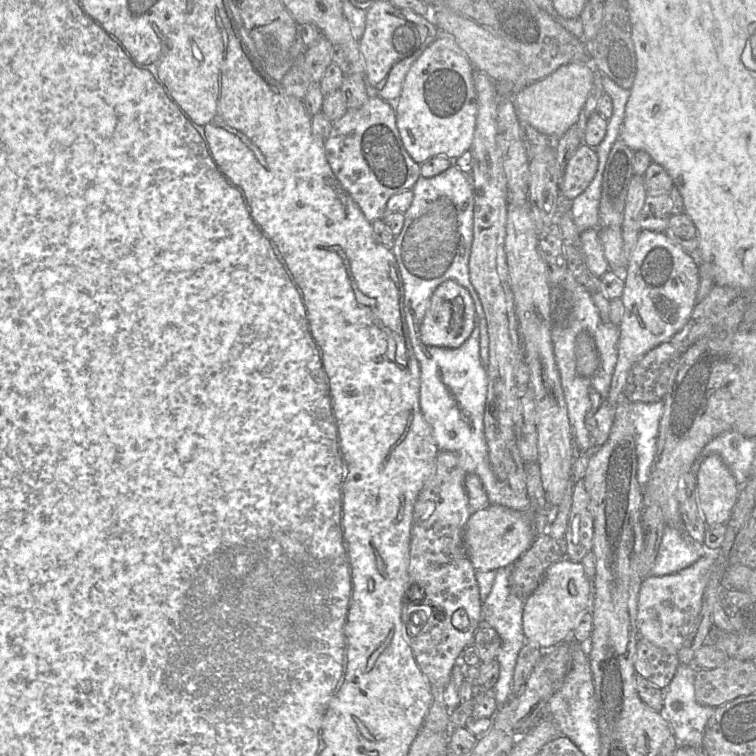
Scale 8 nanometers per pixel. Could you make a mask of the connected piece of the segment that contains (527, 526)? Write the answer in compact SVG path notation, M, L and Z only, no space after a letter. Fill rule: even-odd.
M491 505L472 512L464 529L464 543L476 571L496 571L504 567L510 568L531 547L536 535L533 514Z

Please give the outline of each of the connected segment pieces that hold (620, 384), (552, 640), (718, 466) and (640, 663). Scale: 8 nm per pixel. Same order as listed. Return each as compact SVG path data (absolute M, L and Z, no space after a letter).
M641 230L628 261L624 285L621 297L624 312L618 326L618 360L607 394L611 405L623 398L632 366L651 349L669 341L688 323L698 302L698 262L671 241L666 233Z
M562 559L550 566L536 589L523 603L523 632L527 642L539 648L551 648L571 636L580 614L590 610L591 581L582 563Z
M716 454L704 457L697 470L697 502L707 525L726 525L732 516L740 486Z
M647 639L638 641L634 663L636 673L654 686L661 689L667 687L679 665L677 654L669 653Z

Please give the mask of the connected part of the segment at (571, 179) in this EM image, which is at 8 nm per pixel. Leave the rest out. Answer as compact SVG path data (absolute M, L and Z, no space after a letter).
M583 143L569 159L560 181L560 194L573 200L590 185L598 171L598 156L594 148Z

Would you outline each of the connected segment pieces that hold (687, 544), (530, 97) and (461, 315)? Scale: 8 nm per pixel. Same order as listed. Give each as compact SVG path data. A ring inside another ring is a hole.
M666 526L651 575L666 576L677 573L695 563L707 551L685 531Z
M573 62L560 66L550 75L534 82L512 98L519 121L525 121L553 140L574 125L593 85L592 65Z
M446 280L431 296L420 325L420 339L423 344L431 347L458 348L470 337L476 319L475 306L470 293L456 281Z

